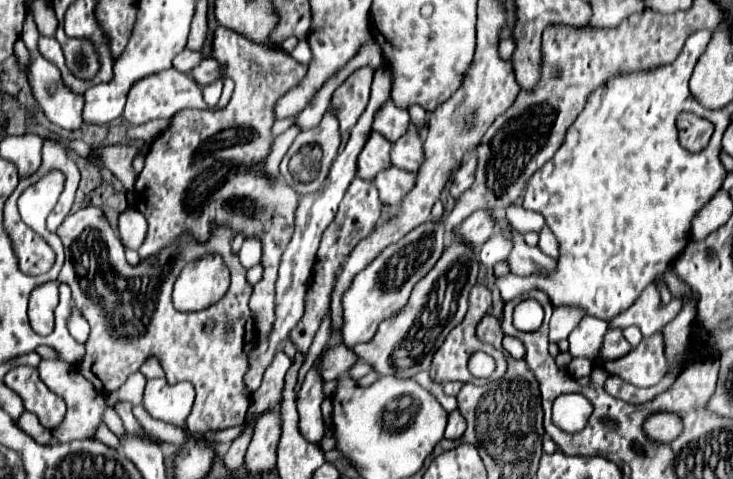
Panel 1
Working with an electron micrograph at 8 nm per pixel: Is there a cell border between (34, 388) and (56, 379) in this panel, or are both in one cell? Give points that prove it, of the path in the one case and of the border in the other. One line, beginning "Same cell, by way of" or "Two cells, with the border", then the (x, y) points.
Two cells, with the border (37, 367), (42, 382), (52, 392), (62, 397), (67, 406), (64, 420), (51, 431)

